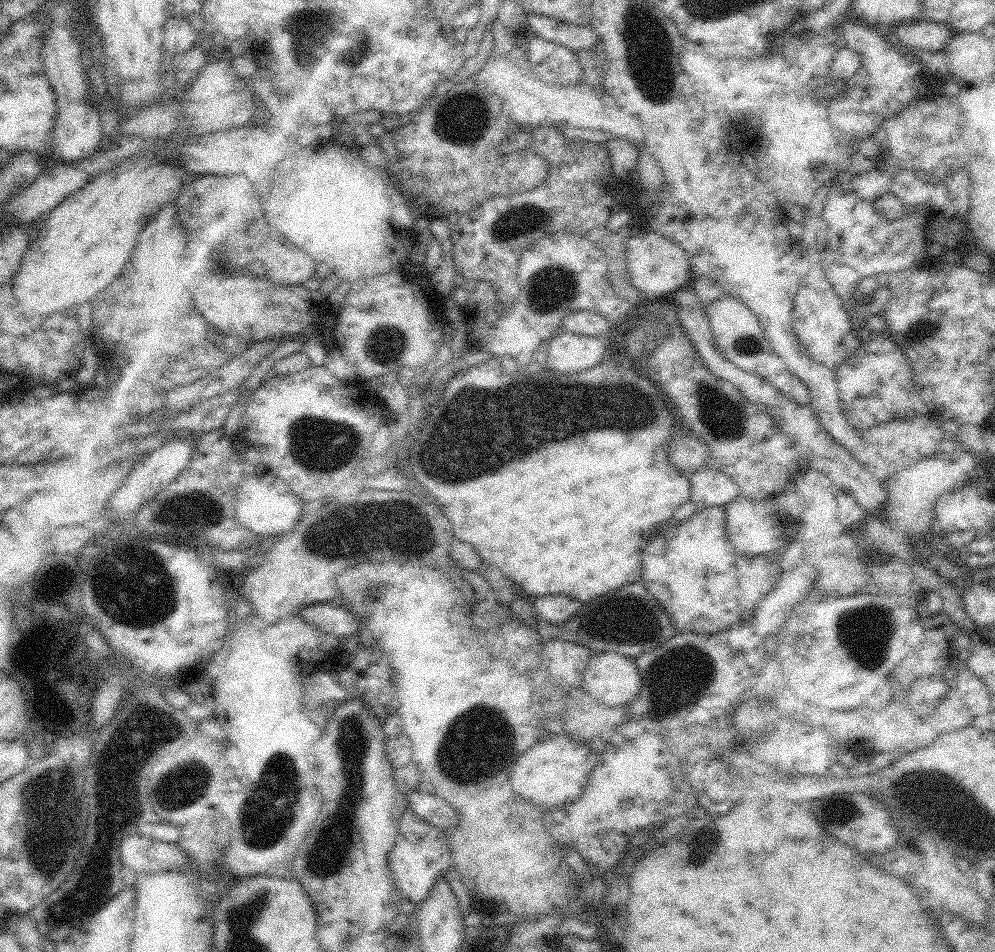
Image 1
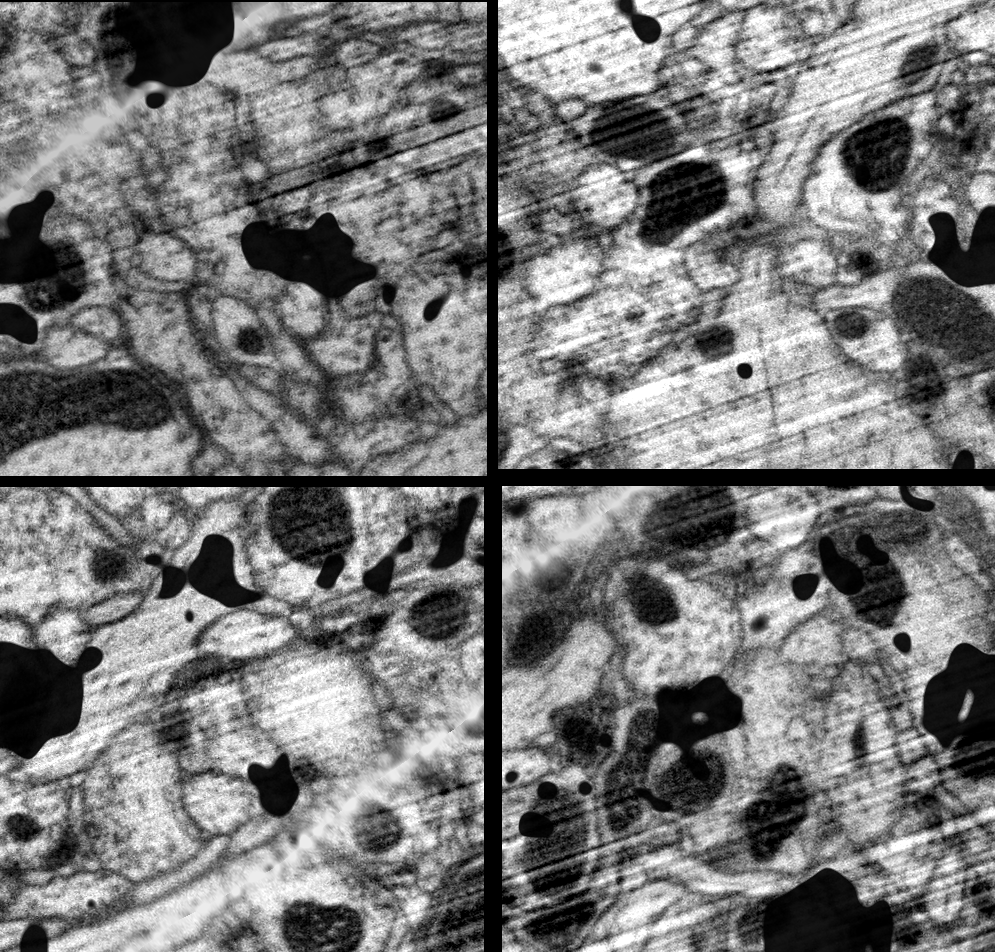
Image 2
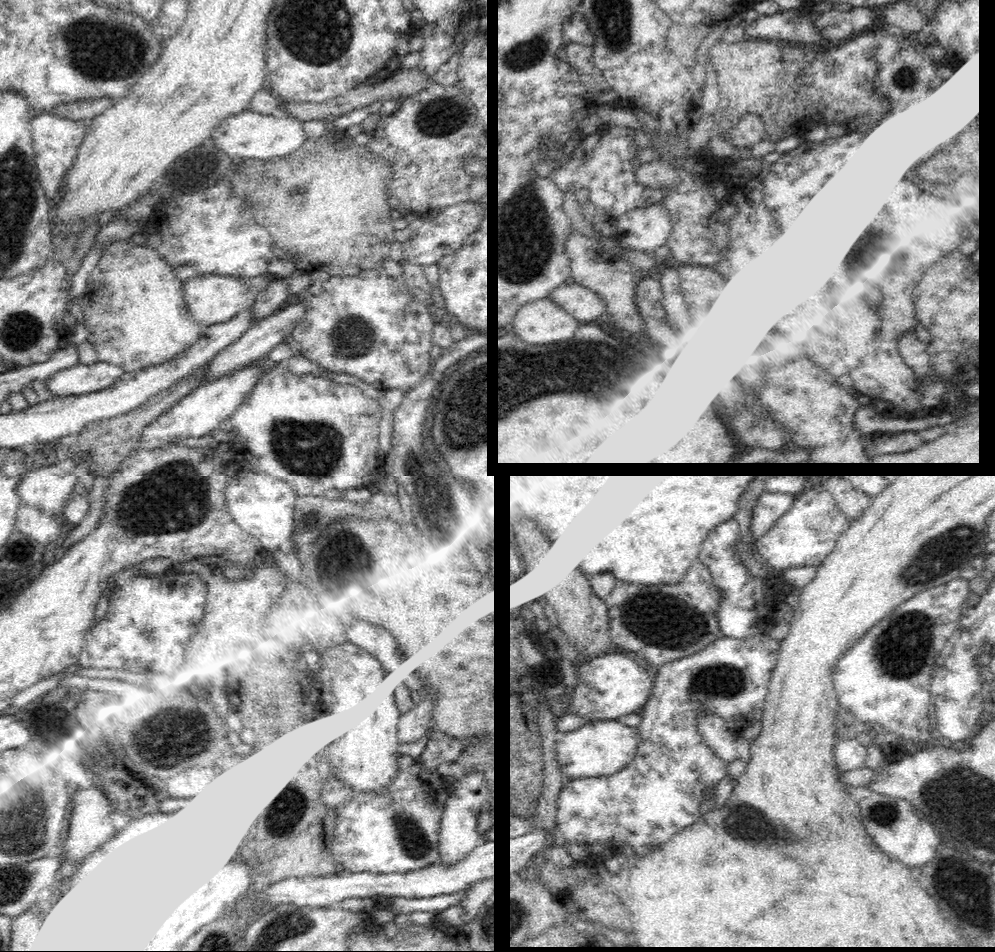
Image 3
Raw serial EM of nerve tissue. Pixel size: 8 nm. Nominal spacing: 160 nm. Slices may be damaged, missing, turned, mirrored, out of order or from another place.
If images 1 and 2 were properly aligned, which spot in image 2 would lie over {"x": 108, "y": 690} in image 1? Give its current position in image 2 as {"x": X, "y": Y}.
{"x": 612, "y": 700}

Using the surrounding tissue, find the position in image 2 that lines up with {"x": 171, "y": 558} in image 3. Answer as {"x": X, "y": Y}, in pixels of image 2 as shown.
{"x": 703, "y": 572}

